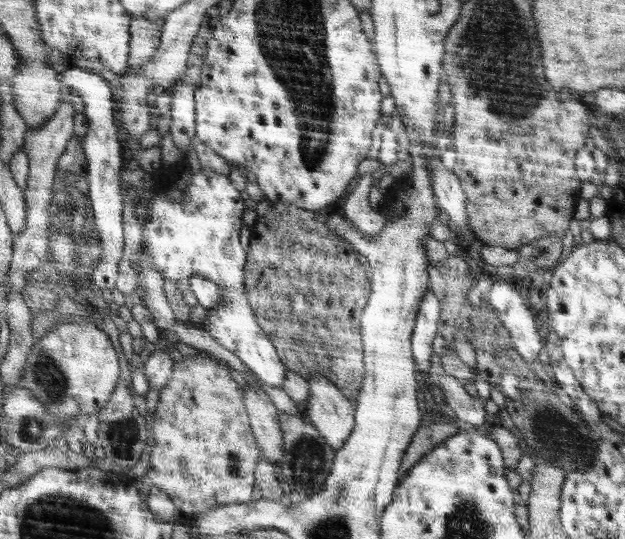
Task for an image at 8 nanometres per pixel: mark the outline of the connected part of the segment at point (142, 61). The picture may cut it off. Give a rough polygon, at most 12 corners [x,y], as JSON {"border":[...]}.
{"border":[[136,16],[131,21],[128,67],[137,71],[160,45],[163,26]]}

